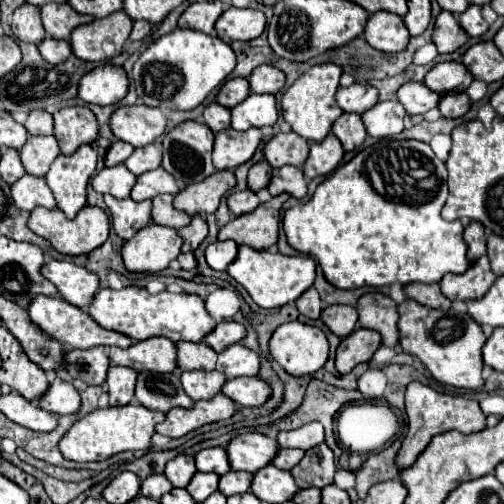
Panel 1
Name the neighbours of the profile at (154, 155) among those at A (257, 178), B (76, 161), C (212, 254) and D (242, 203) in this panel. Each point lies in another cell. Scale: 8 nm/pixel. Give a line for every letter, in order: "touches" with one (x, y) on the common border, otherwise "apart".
A: apart
B: apart
C: apart
D: apart

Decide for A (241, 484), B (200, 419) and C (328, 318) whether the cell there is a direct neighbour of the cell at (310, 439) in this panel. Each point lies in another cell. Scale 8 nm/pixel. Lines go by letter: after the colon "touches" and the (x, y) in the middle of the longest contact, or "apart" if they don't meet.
A: apart
B: apart
C: apart

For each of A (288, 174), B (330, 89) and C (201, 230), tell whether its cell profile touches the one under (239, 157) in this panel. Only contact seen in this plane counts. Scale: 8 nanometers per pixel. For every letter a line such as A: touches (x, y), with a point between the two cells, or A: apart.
A: apart
B: apart
C: apart

